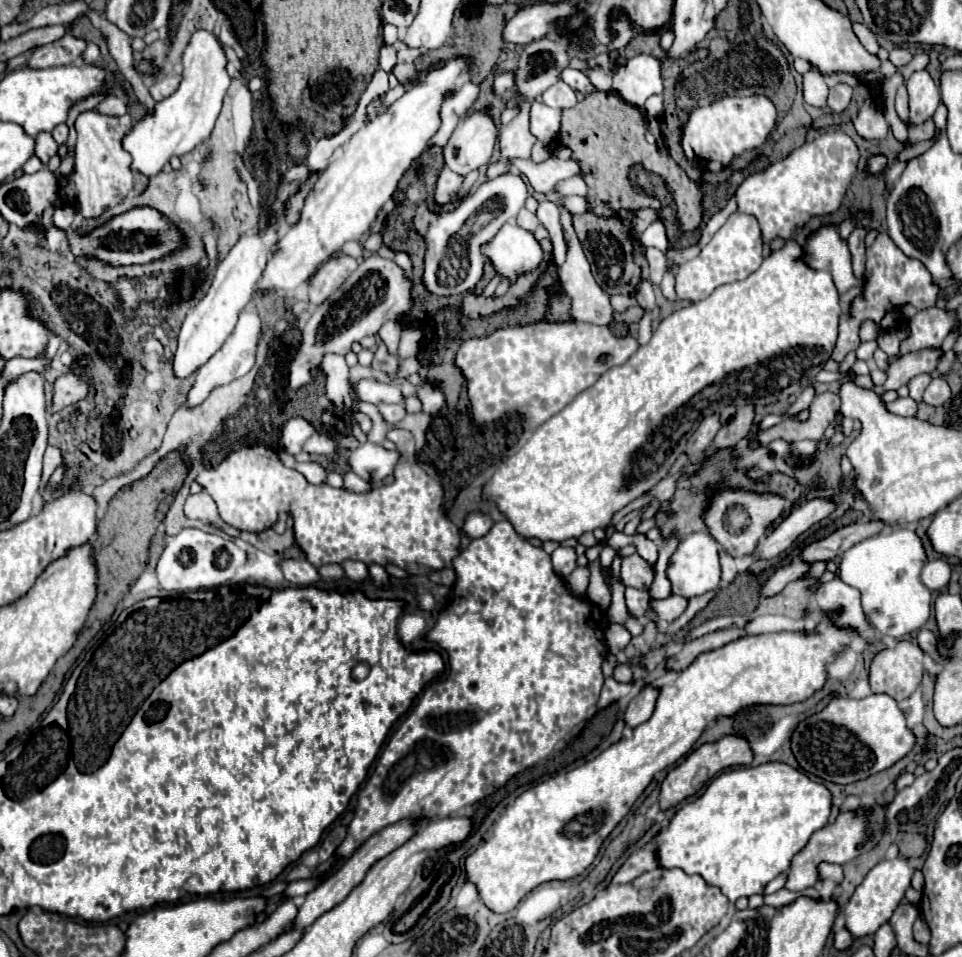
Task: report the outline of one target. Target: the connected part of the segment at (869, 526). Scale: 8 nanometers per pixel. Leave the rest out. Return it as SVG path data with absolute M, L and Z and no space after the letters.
M862 522L862 524L850 524L844 528L838 528L830 536L804 546L804 550L800 552L800 558L808 564L836 558L836 556L844 554L844 550L848 550L856 542L878 534L880 530L884 530L882 522Z

